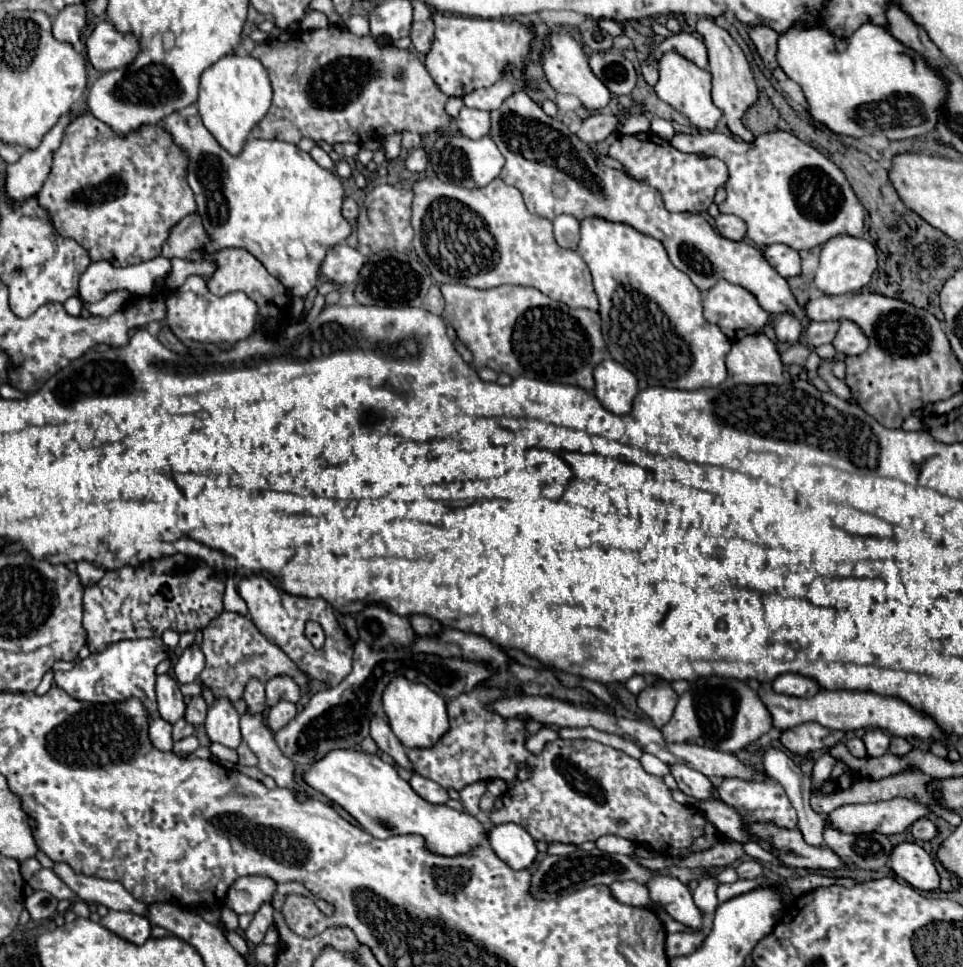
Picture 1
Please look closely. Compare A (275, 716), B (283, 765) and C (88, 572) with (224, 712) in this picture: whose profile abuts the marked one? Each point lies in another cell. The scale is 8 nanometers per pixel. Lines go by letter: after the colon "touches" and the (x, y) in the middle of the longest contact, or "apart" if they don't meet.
A: apart
B: touches (240, 729)
C: apart

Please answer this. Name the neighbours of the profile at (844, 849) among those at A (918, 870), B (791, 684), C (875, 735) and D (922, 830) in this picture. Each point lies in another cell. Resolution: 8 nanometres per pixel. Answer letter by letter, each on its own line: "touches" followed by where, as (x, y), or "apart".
A: touches (889, 854)
B: apart
C: apart
D: apart

